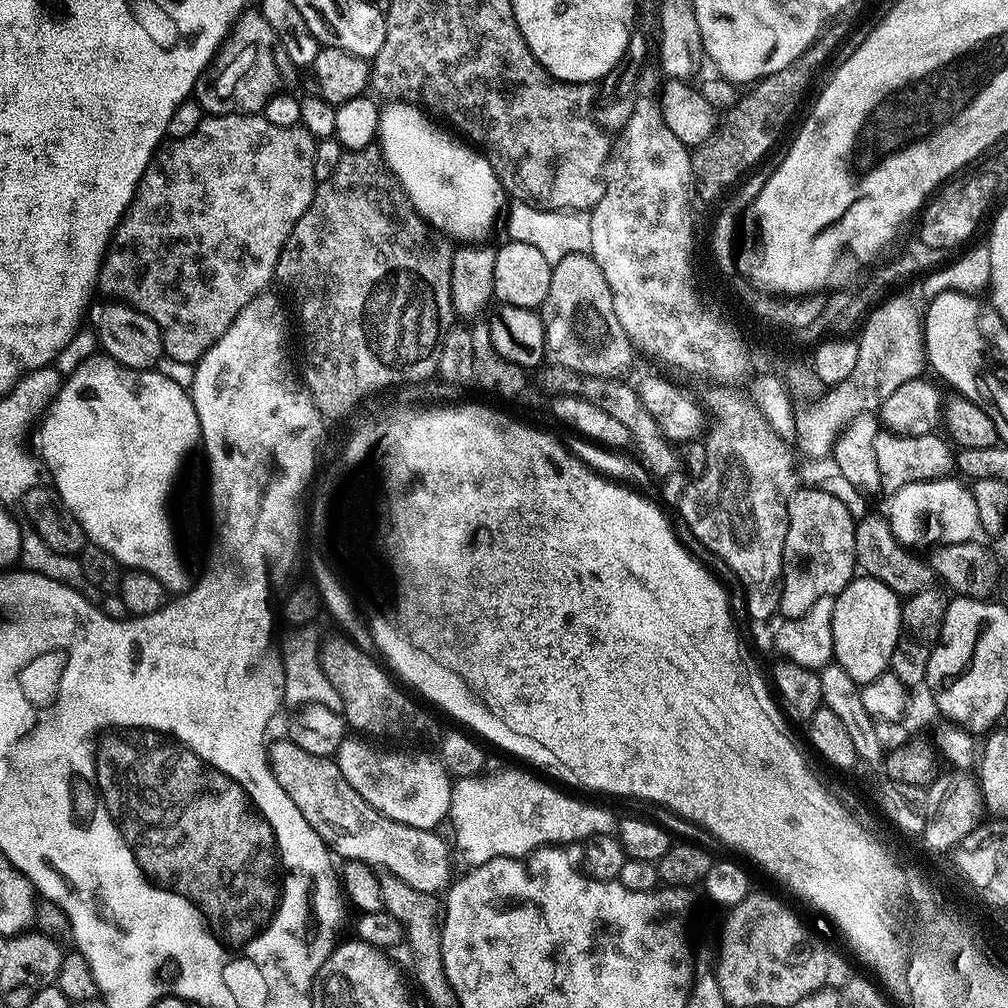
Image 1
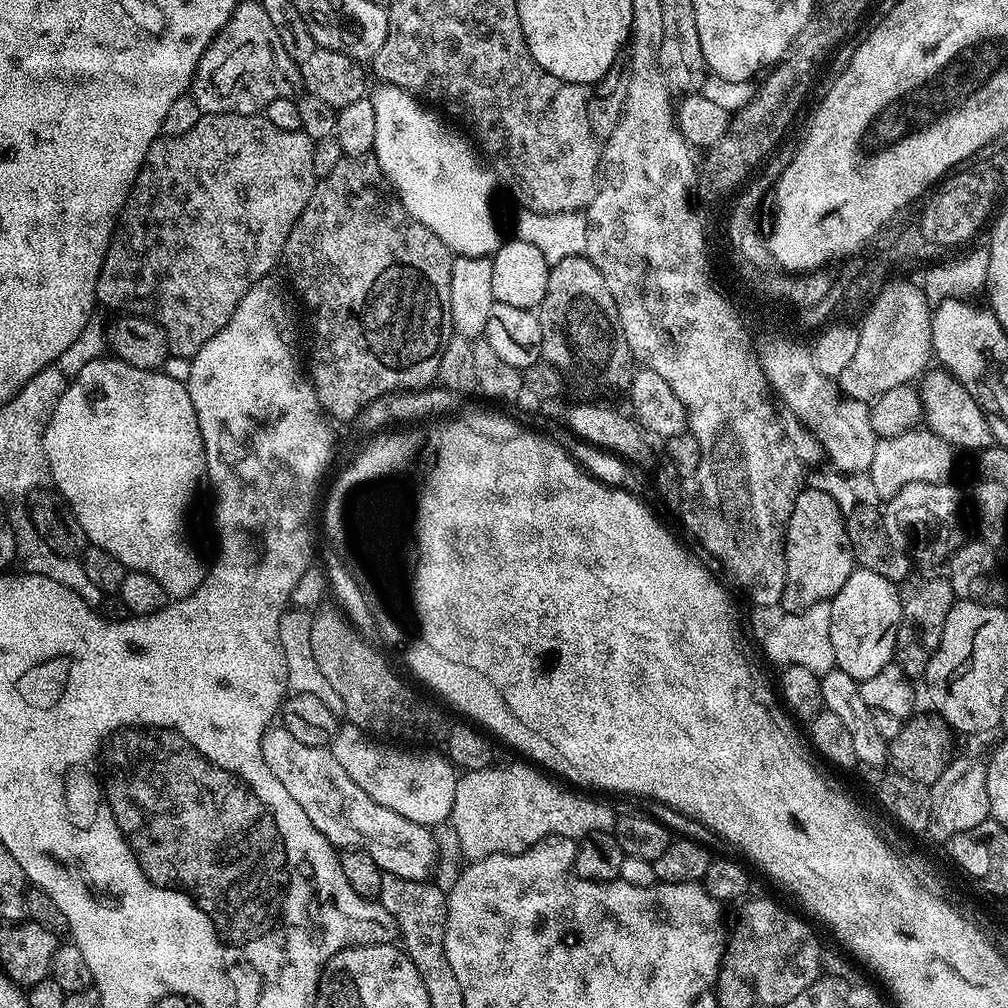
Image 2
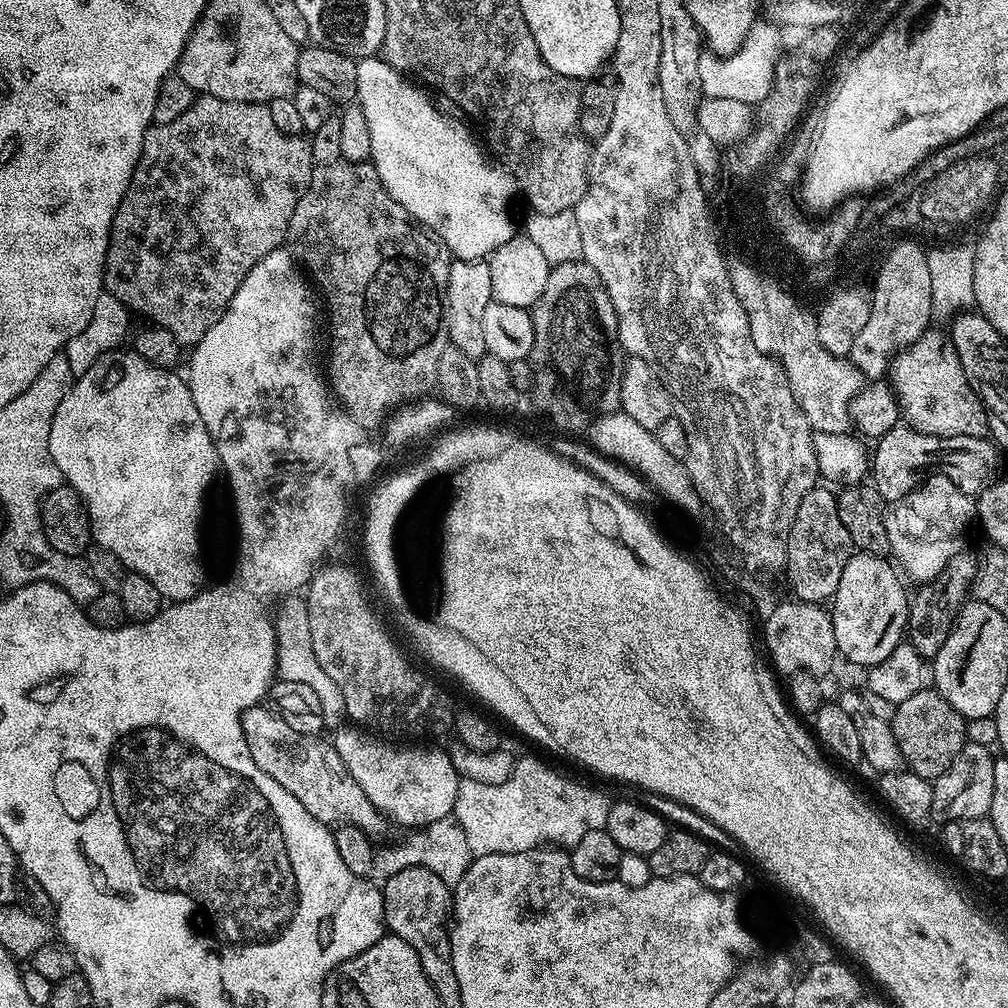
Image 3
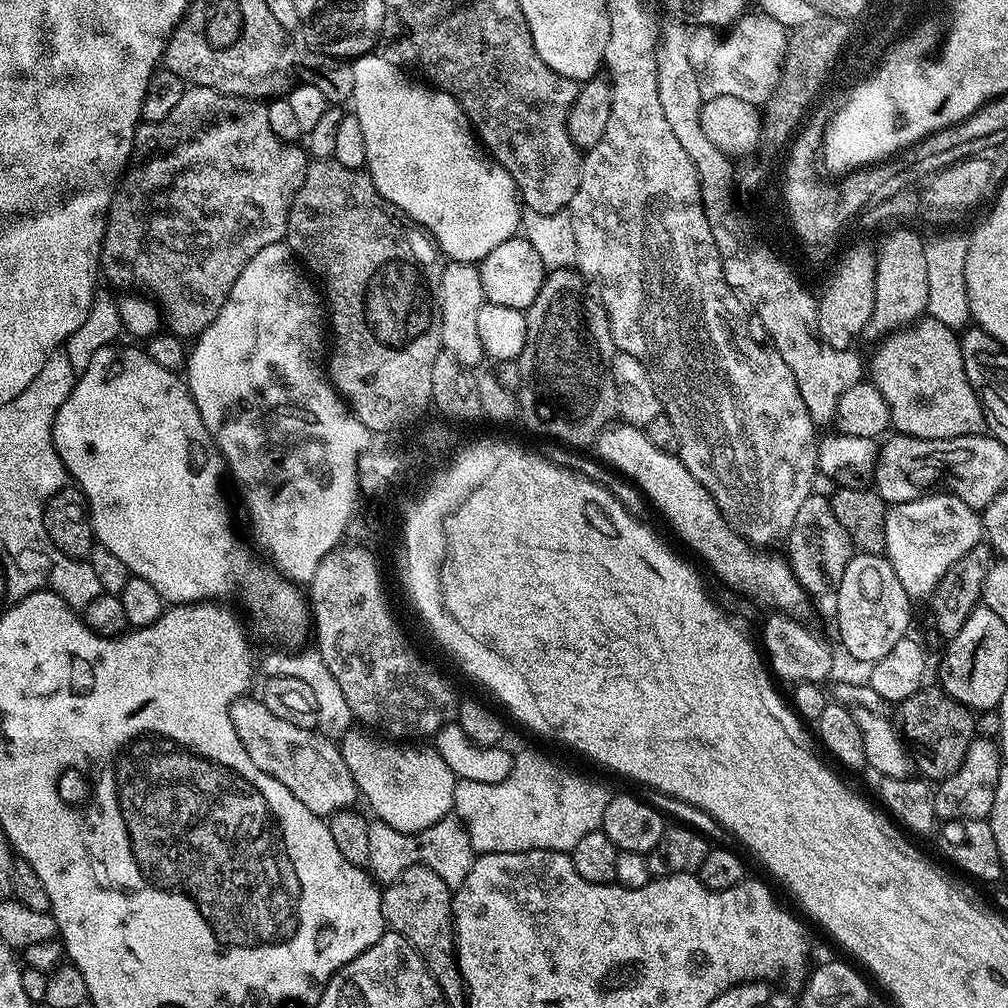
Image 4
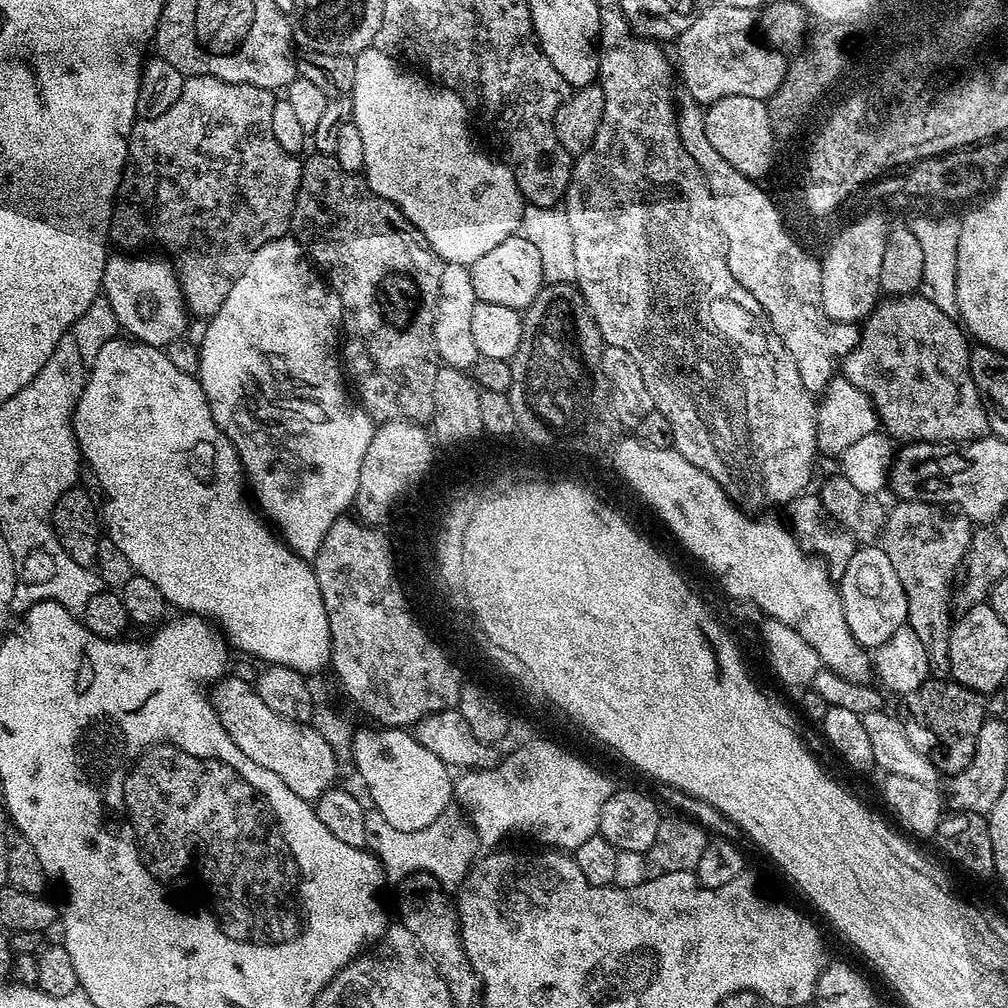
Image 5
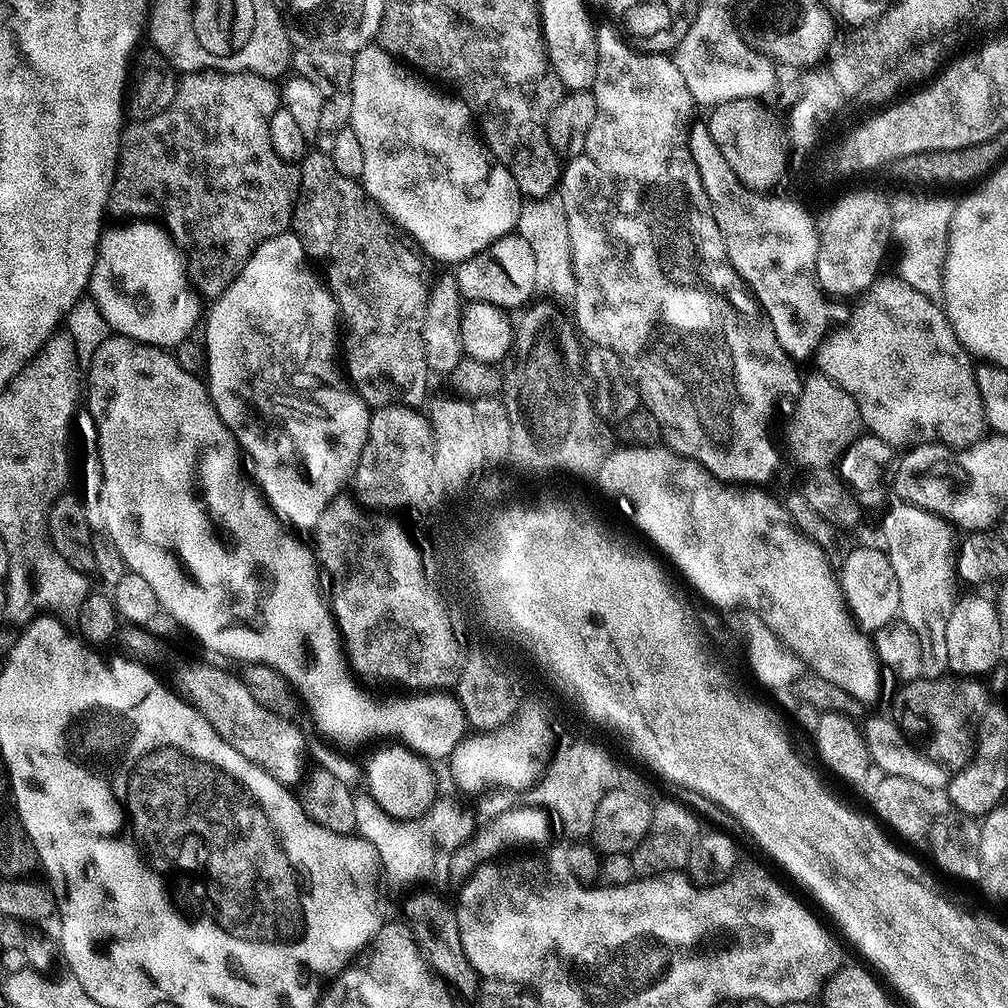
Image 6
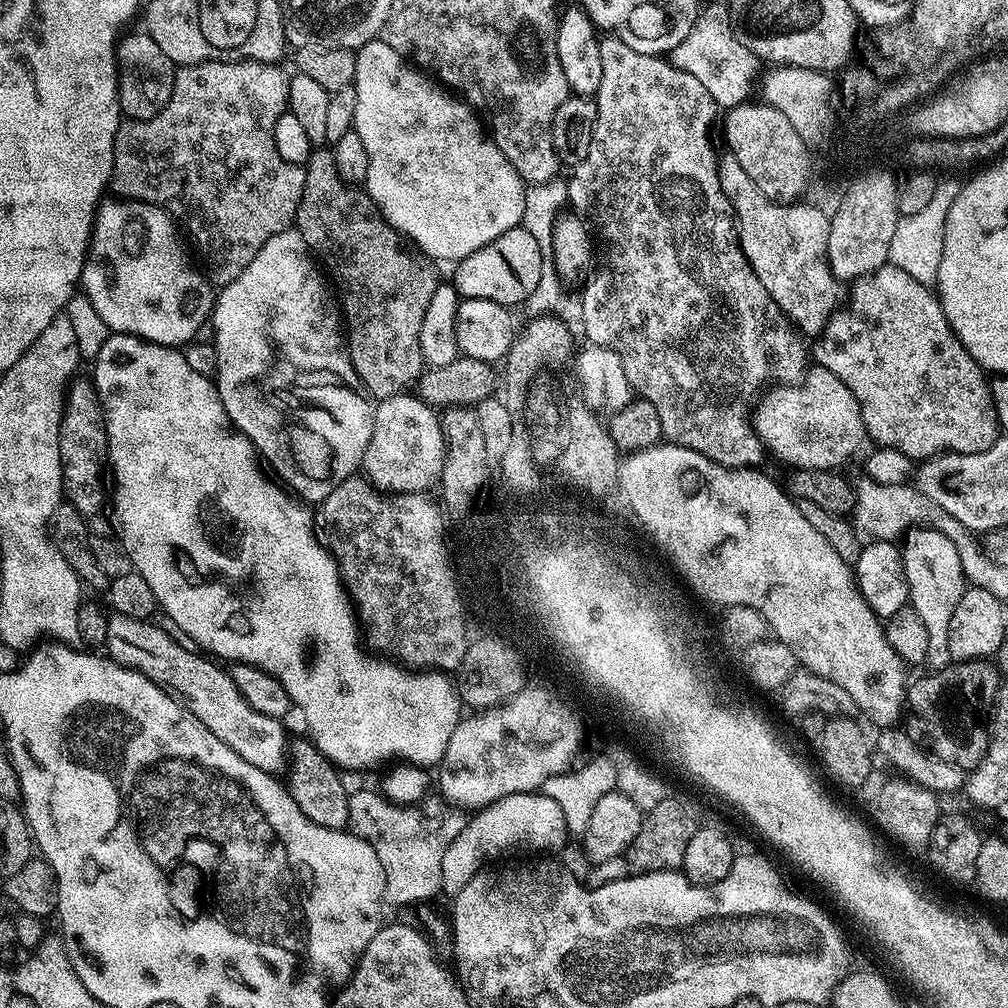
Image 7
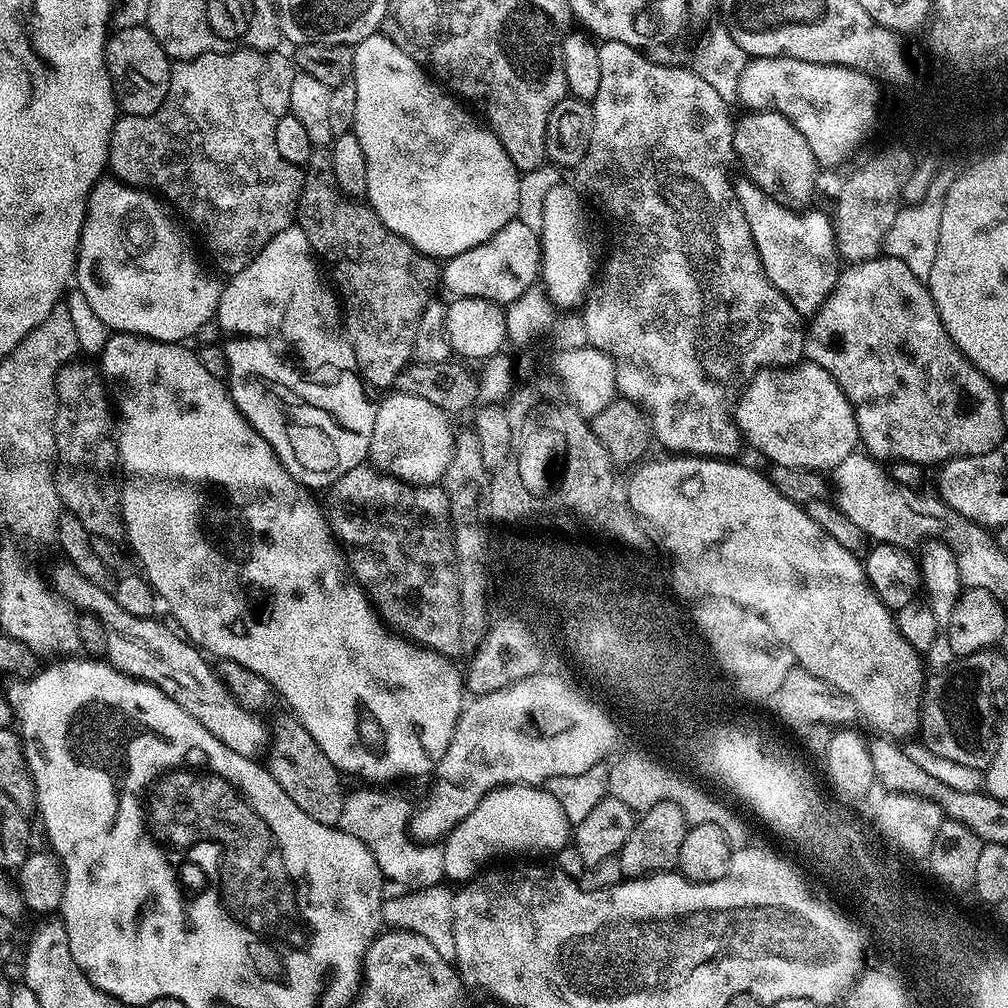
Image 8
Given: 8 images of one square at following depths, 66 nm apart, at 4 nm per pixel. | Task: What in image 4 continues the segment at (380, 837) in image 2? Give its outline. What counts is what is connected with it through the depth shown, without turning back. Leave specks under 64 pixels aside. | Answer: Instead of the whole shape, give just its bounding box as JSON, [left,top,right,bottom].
[228,694,358,818]

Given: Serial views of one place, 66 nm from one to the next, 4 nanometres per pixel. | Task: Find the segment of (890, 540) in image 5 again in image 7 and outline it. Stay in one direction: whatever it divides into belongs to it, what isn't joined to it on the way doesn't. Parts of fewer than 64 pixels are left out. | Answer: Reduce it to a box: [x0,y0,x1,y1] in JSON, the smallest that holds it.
[902,526,966,657]

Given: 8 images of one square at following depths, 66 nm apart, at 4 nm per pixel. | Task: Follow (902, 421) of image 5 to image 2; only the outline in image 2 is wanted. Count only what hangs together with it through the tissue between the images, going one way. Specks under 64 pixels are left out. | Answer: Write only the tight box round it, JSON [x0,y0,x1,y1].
[918,366,994,454]

